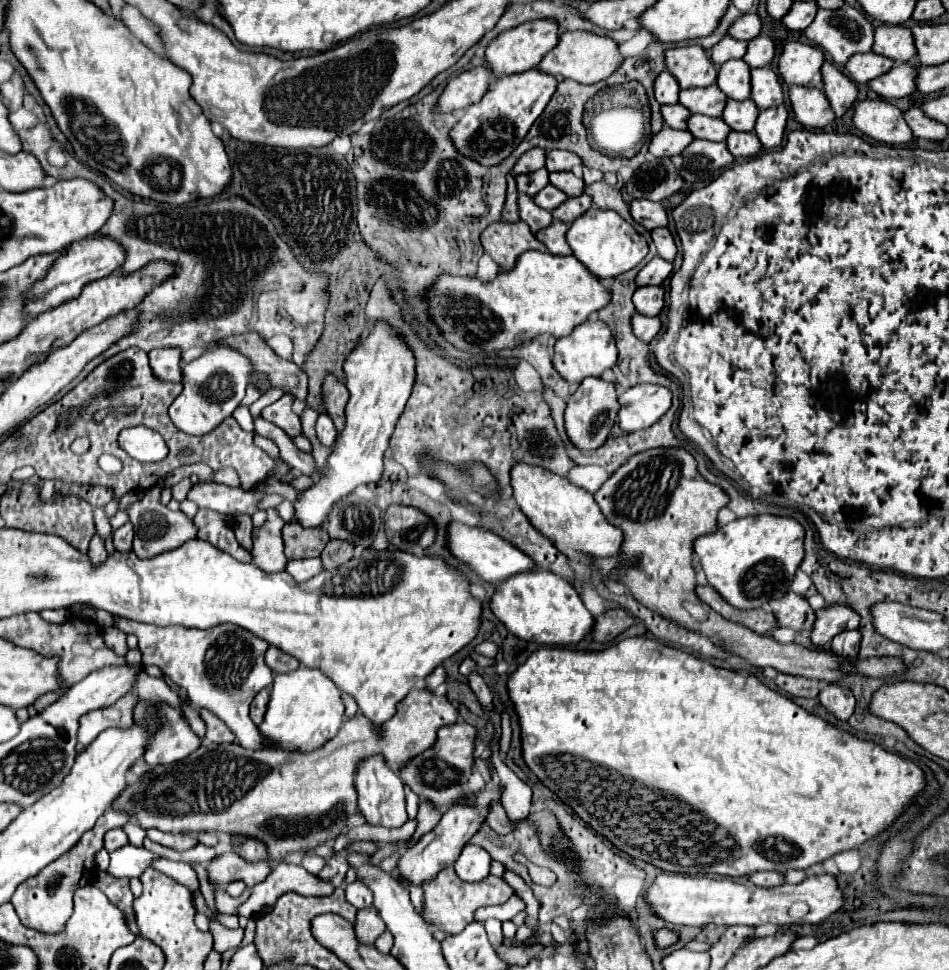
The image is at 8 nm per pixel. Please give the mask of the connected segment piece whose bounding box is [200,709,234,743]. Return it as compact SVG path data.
M200 709L200 717L206 723L206 739L212 743L232 743L234 735L232 731L214 715L210 715L210 711Z

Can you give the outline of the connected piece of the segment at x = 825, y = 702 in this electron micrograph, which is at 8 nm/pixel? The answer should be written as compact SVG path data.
M824 685L824 689L818 695L822 707L826 707L828 713L832 713L840 721L848 721L850 715L854 713L854 695L848 687L844 685Z

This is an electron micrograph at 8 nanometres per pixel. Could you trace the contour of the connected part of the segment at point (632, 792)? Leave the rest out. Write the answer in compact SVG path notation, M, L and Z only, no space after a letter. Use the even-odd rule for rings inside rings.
M646 637L622 639L620 643L600 651L540 647L538 651L530 653L526 663L522 663L514 675L510 675L506 687L520 723L524 763L542 781L542 785L556 793L562 803L566 803L584 823L598 831L598 835L606 837L616 849L670 873L716 873L742 877L754 871L808 869L810 865L822 863L840 851L856 849L890 827L894 819L906 809L906 805L910 805L912 797L918 795L926 785L922 769L912 761L884 751L872 741L864 741L846 731L840 731L812 713L806 713L788 697L762 685L754 675L718 669L708 661L700 661L694 655Z

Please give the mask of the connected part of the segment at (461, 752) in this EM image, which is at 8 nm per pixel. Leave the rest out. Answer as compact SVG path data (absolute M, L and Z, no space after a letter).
M458 721L454 725L446 725L438 731L436 743L426 749L424 753L418 753L412 757L400 771L398 775L404 779L404 783L422 799L430 801L432 805L442 805L456 801L460 797L460 791L464 783L468 781L474 765L474 739L476 739L476 729L464 721Z

